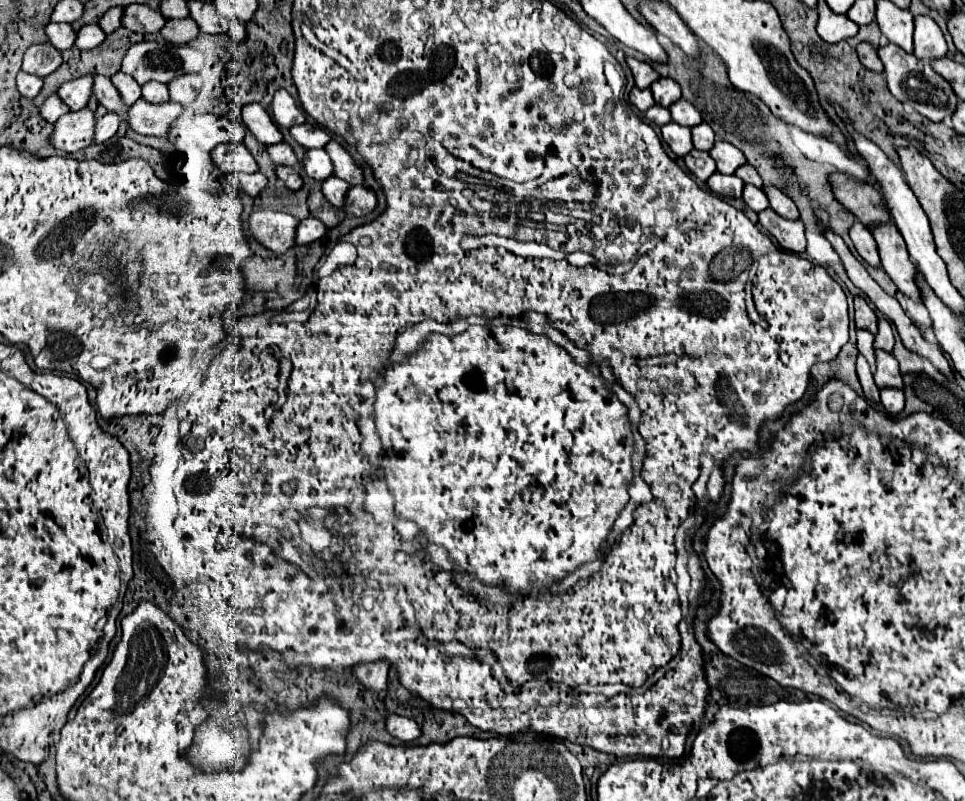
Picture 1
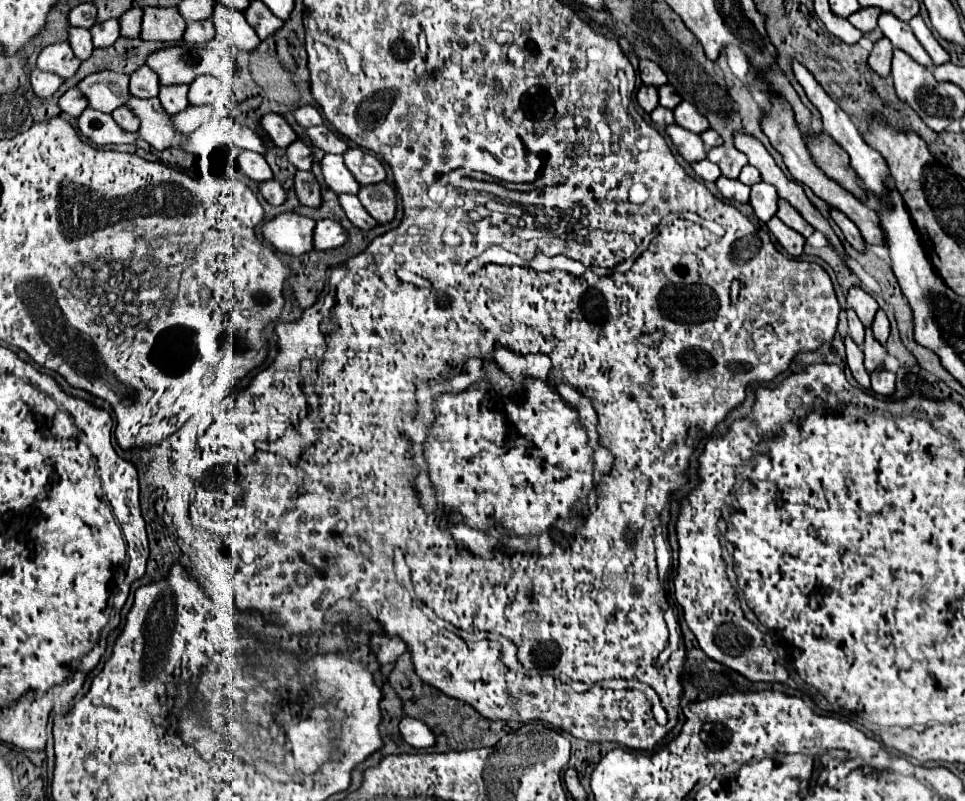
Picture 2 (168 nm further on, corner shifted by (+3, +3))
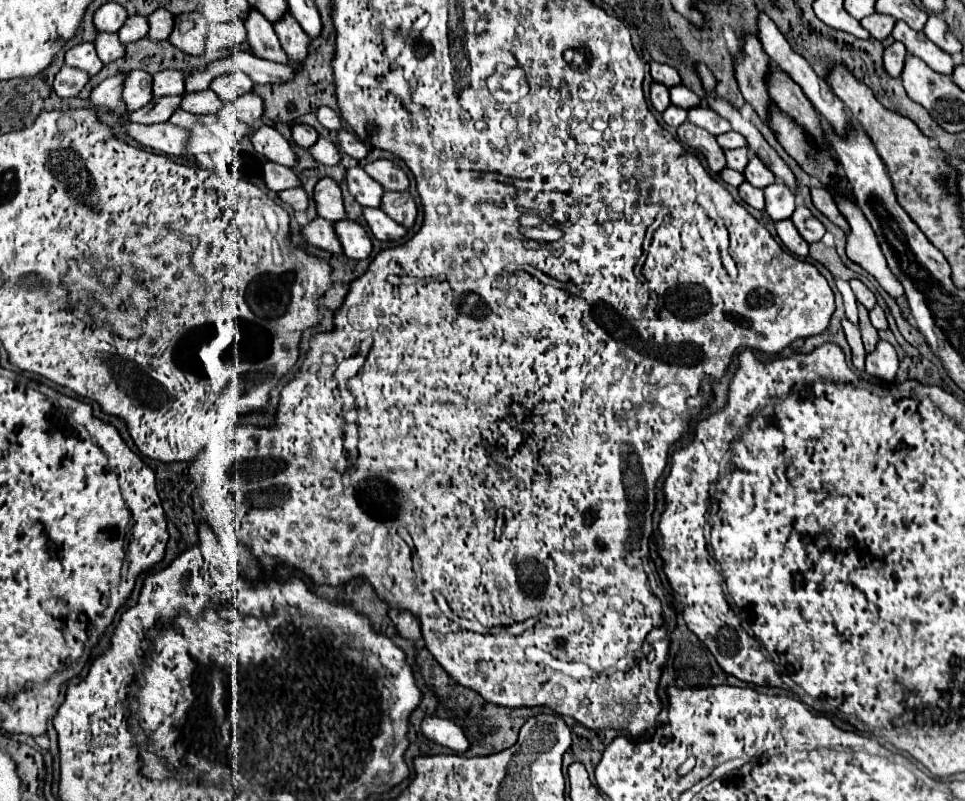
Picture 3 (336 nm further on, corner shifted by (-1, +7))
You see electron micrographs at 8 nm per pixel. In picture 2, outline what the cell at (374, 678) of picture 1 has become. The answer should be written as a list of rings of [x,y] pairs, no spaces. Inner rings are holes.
[[[382,631],[372,635],[372,647],[380,665],[396,661],[406,651],[406,643],[400,637],[386,637]]]

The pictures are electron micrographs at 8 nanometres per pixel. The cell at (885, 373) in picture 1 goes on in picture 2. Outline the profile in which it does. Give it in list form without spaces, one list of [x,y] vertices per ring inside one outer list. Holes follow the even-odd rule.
[[[866,327],[866,339],[864,339],[864,367],[866,367],[866,371],[872,373],[872,369],[882,367],[884,355],[886,355],[886,349],[874,339],[872,329]]]

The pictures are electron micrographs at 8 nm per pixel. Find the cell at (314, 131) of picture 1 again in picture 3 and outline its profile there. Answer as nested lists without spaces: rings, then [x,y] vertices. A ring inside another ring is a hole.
[[[338,129],[338,141],[340,141],[340,147],[344,149],[346,155],[354,157],[356,161],[362,161],[366,155],[368,155],[368,149],[362,145],[362,141],[356,139],[356,135],[344,131],[344,129]]]

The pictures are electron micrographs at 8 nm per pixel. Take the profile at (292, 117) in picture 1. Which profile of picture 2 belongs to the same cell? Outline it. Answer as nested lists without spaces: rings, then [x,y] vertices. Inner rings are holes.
[[[304,105],[304,107],[298,107],[296,111],[294,111],[294,117],[296,117],[296,121],[302,125],[302,127],[314,127],[314,125],[322,125],[324,123],[324,119],[322,119],[322,115],[312,107],[312,105]]]

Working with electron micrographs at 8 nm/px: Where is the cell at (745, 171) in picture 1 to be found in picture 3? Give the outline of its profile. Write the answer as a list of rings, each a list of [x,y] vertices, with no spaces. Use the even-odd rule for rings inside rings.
[[[758,157],[750,159],[748,167],[744,169],[744,177],[746,177],[748,183],[752,183],[754,187],[760,187],[760,189],[764,189],[766,185],[770,185],[770,183],[776,181],[774,175],[772,175],[772,171]]]

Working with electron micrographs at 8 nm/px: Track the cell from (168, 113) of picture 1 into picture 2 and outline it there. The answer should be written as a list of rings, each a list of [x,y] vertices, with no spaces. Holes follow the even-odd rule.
[[[188,107],[186,111],[172,115],[172,121],[180,133],[192,133],[212,117],[212,107]]]

